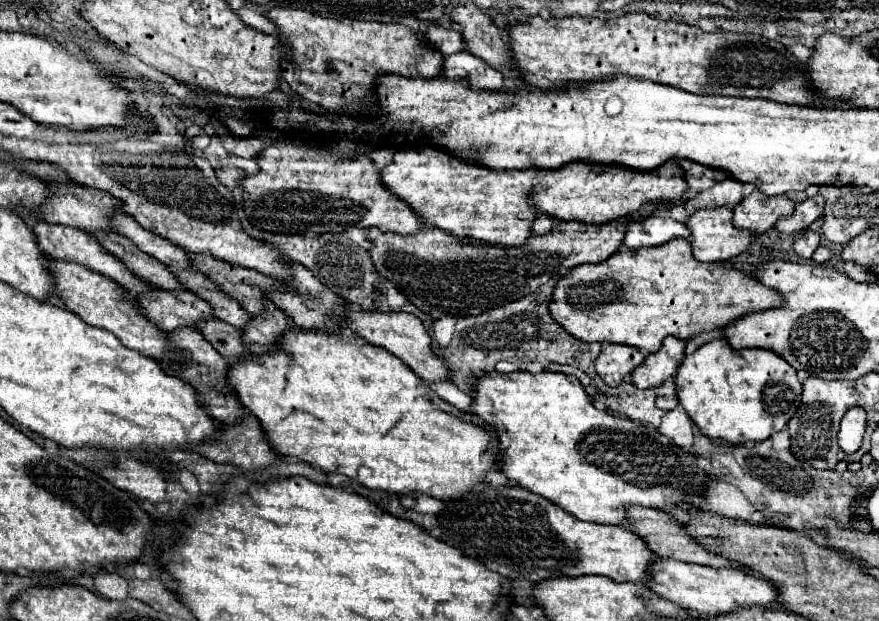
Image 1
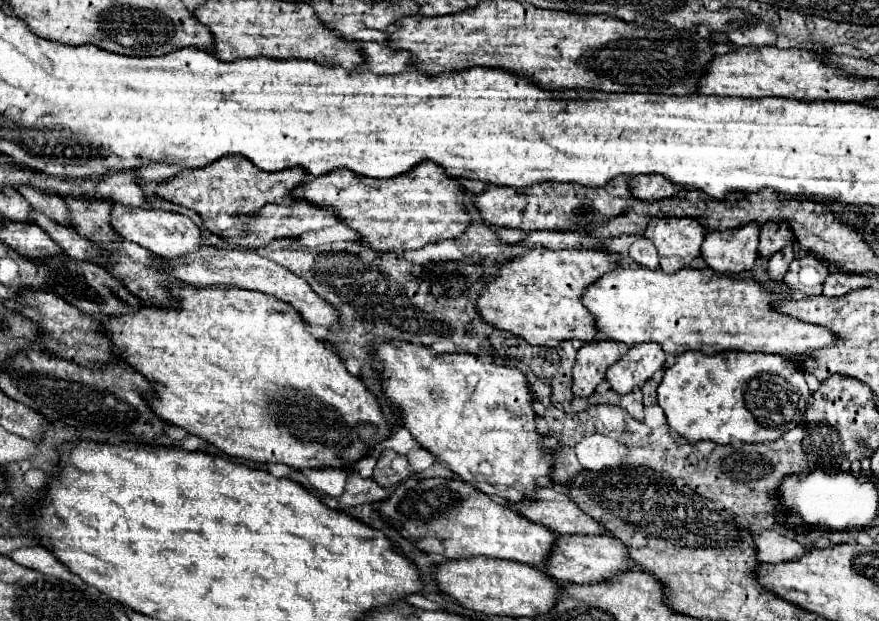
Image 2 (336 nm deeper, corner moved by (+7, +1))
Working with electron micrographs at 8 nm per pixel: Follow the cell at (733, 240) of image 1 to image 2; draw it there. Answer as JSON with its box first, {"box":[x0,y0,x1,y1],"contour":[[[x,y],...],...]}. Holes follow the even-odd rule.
{"box":[646,218,704,274],"contour":[[[654,218],[646,232],[660,254],[660,268],[674,274],[700,256],[704,226],[698,218]]]}

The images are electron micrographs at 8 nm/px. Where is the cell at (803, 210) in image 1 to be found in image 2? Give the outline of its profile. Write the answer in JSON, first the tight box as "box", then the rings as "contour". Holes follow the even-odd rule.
{"box":[758,222,794,258],"contour":[[[766,222],[760,228],[758,254],[770,258],[772,254],[776,254],[776,250],[782,250],[792,242],[794,242],[794,234],[788,222]]]}

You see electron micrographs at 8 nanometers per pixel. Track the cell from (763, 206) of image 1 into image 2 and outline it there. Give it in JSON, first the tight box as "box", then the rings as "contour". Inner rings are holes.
{"box":[702,222,758,274],"contour":[[[756,222],[726,232],[712,230],[702,244],[702,258],[718,274],[750,270],[758,258],[758,232]]]}

